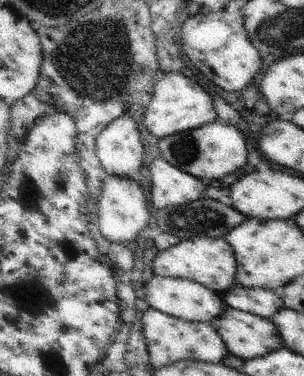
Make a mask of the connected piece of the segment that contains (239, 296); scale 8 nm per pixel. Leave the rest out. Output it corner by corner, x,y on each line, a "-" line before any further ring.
234,284
222,295
226,307
259,315
264,319
274,319
274,315
285,308
279,292
264,288
246,288

